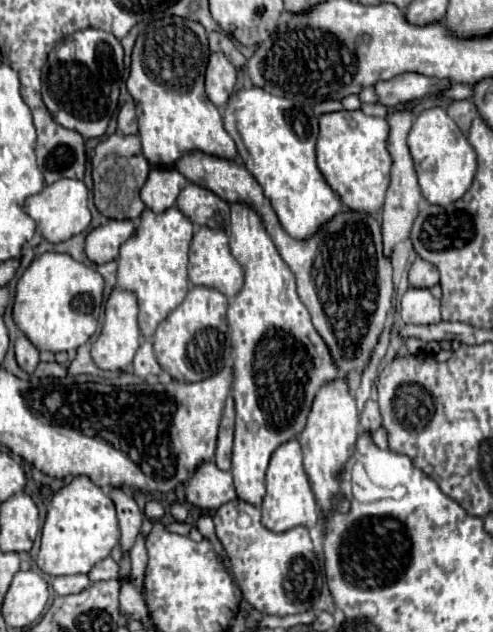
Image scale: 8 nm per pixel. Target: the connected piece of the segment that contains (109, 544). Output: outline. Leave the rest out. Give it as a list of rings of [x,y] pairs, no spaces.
[[[75,477],[59,493],[55,493],[43,525],[41,551],[37,565],[45,575],[77,575],[89,573],[93,565],[109,557],[119,541],[119,525],[113,501],[89,477]]]

